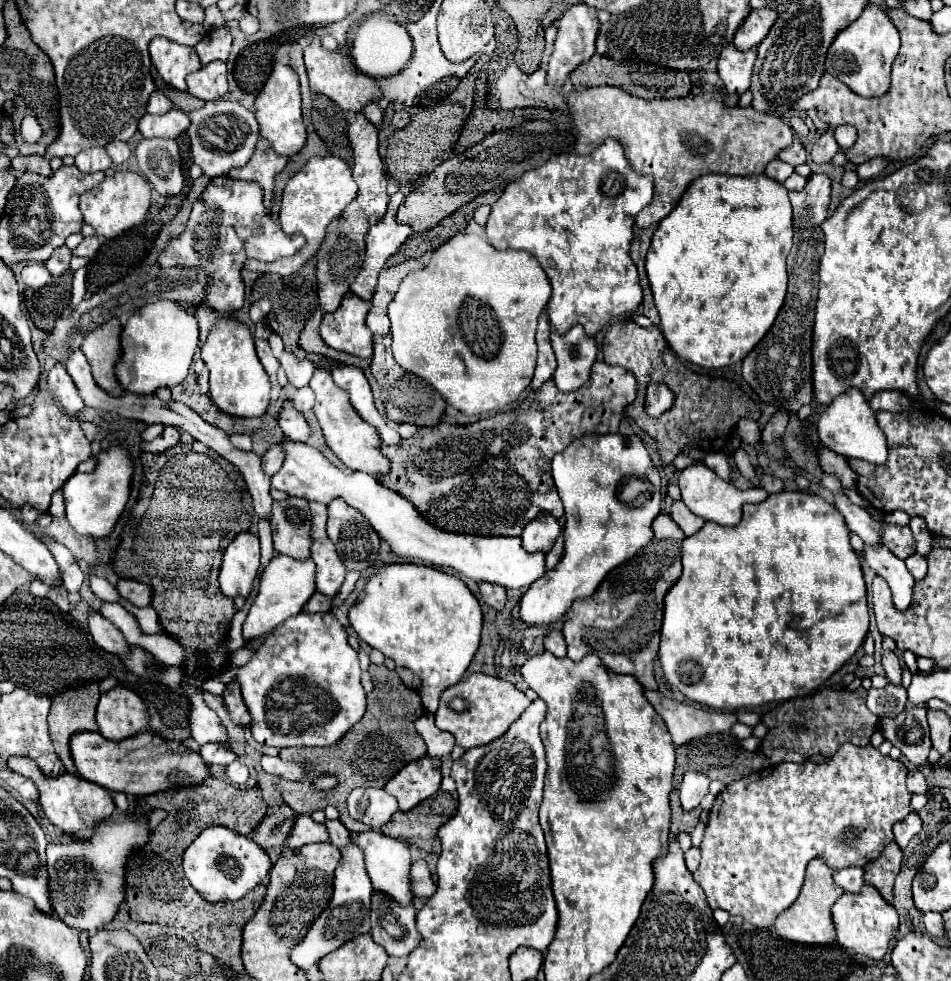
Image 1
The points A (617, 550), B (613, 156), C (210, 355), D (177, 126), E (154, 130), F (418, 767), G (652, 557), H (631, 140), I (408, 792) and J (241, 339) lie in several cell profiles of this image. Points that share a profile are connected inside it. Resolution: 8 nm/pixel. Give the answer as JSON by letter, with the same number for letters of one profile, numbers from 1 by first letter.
{"A":1,"B":2,"C":3,"D":4,"E":4,"F":5,"G":6,"H":7,"I":5,"J":3}

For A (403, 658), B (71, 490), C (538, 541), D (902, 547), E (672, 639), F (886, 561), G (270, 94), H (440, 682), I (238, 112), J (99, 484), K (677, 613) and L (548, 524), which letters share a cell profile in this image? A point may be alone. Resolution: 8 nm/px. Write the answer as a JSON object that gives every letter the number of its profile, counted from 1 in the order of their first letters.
{"A":1,"B":2,"C":3,"D":4,"E":5,"F":6,"G":7,"H":1,"I":8,"J":2,"K":5,"L":3}

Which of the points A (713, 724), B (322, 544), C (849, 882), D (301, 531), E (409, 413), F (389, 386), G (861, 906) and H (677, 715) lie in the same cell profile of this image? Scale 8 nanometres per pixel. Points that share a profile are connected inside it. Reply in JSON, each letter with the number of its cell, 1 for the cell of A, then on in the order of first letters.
{"A":1,"B":2,"C":3,"D":4,"E":5,"F":5,"G":6,"H":1}

